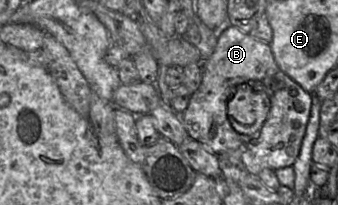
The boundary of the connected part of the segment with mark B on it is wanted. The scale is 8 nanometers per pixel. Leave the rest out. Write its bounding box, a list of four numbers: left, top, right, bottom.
[180,23,312,175]

